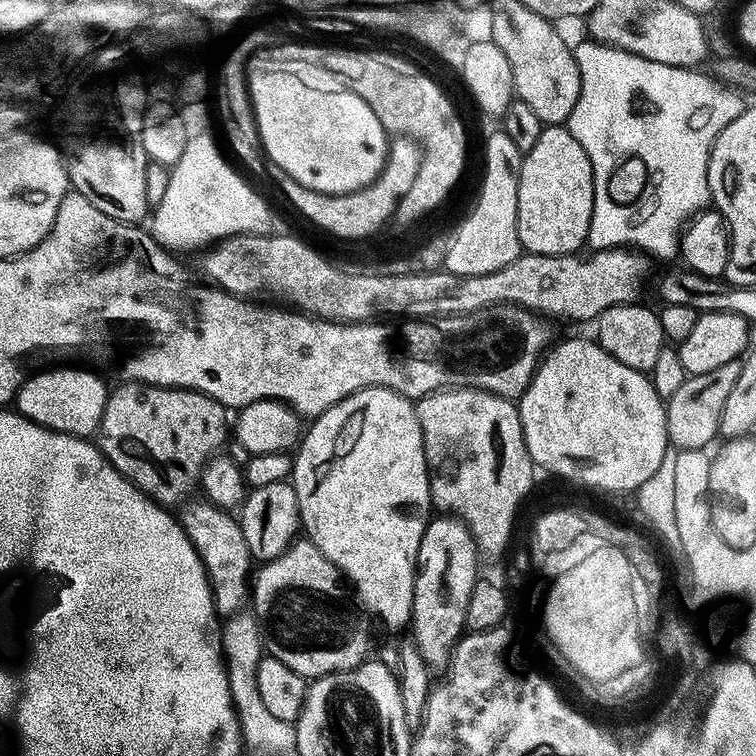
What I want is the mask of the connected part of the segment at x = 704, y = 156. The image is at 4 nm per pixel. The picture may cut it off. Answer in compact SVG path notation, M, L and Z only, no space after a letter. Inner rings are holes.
M584 38L580 45L577 43L574 51L580 71L580 97L566 127L570 134L574 134L574 138L578 138L582 150L586 150L594 178L594 210L590 218L587 247L599 250L627 246L649 253L664 252L671 244L673 247L678 236L671 222L664 220L668 216L668 207L672 204L672 216L681 222L709 207L708 156L712 153L712 143L720 131L744 111L745 101L740 101L742 96L739 91L721 84L703 71L700 73L700 70L691 68L675 68L662 62L650 62L641 56L624 52L621 48L598 44L591 38ZM633 160L644 161L646 183L641 184L642 190L633 197L633 202L619 205L609 192L611 165Z

